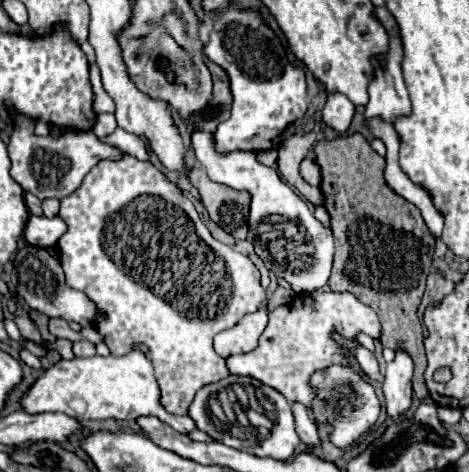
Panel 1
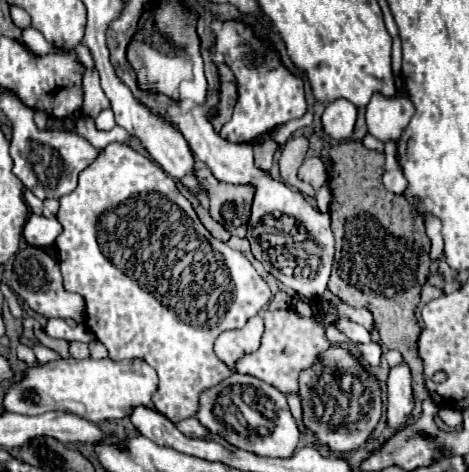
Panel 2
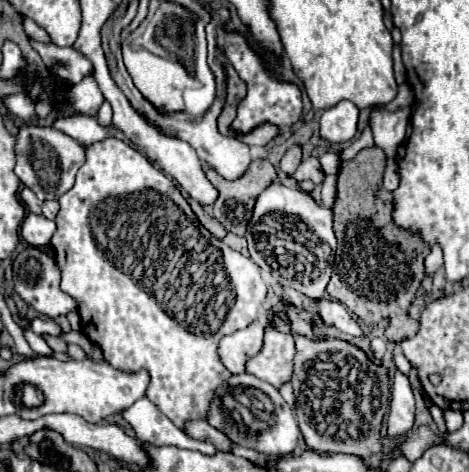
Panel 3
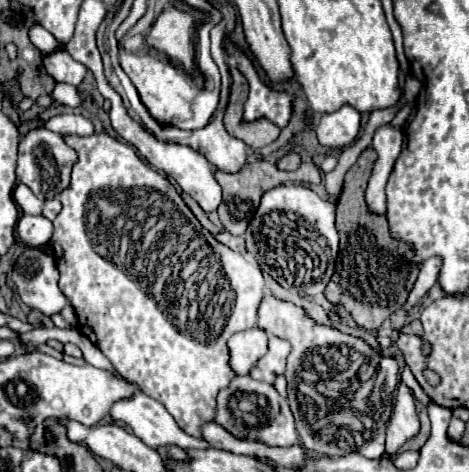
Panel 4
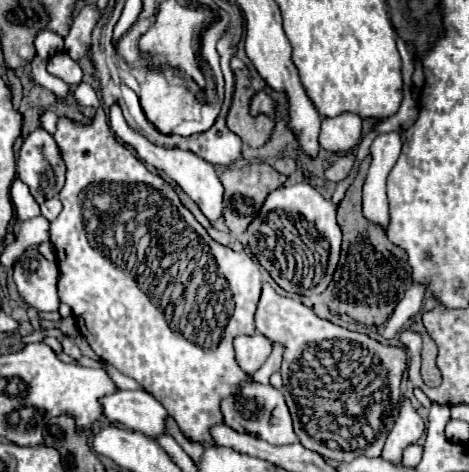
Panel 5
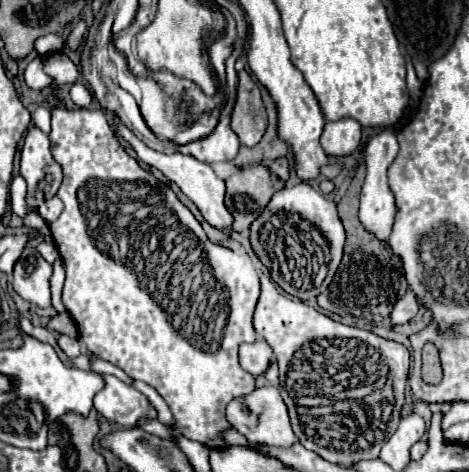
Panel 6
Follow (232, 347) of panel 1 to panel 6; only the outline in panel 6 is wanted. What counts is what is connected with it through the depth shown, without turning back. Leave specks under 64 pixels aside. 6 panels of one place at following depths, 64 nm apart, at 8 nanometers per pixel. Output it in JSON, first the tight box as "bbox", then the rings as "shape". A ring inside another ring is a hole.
{"bbox":[240,340,272,376],"shape":[[[256,340],[252,344],[240,346],[240,364],[252,376],[264,374],[270,358],[272,358],[272,348],[264,340]]]}

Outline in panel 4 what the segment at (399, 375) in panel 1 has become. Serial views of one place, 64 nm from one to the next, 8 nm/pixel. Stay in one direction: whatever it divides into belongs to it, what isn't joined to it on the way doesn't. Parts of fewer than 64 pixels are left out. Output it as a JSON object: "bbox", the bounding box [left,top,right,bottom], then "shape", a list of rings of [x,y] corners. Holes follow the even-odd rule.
{"bbox":[386,384,420,456],"shape":[[[400,384],[396,390],[396,404],[386,434],[386,454],[394,456],[402,448],[402,444],[418,436],[418,432],[420,420],[414,410],[414,396],[404,384]]]}

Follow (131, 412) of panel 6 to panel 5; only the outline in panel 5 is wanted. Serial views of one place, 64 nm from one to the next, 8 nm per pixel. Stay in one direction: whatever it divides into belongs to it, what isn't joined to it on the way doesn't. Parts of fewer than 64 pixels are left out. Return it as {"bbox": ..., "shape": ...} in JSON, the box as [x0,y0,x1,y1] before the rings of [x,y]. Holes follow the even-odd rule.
{"bbox":[100,390,168,438],"shape":[[[122,390],[100,398],[102,412],[110,422],[118,422],[130,430],[144,432],[152,438],[166,432],[164,418],[168,412],[164,406],[144,390]]]}

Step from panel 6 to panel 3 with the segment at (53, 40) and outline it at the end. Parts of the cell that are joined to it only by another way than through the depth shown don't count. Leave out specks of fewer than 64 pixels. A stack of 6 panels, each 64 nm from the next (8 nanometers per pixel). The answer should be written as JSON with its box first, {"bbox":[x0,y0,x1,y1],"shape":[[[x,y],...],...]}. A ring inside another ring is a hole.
{"bbox":[24,18,52,44],"shape":[[[24,18],[24,30],[26,30],[26,34],[28,34],[28,38],[32,38],[32,40],[38,40],[38,42],[42,42],[42,44],[50,44],[52,40],[48,40],[48,32],[44,32],[44,28],[40,28],[34,20],[30,20],[30,18]]]}

